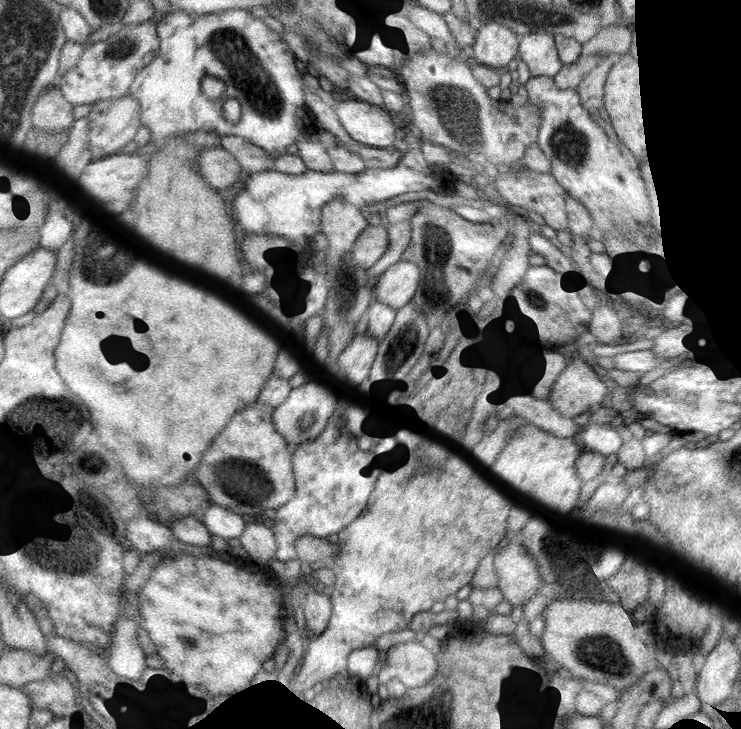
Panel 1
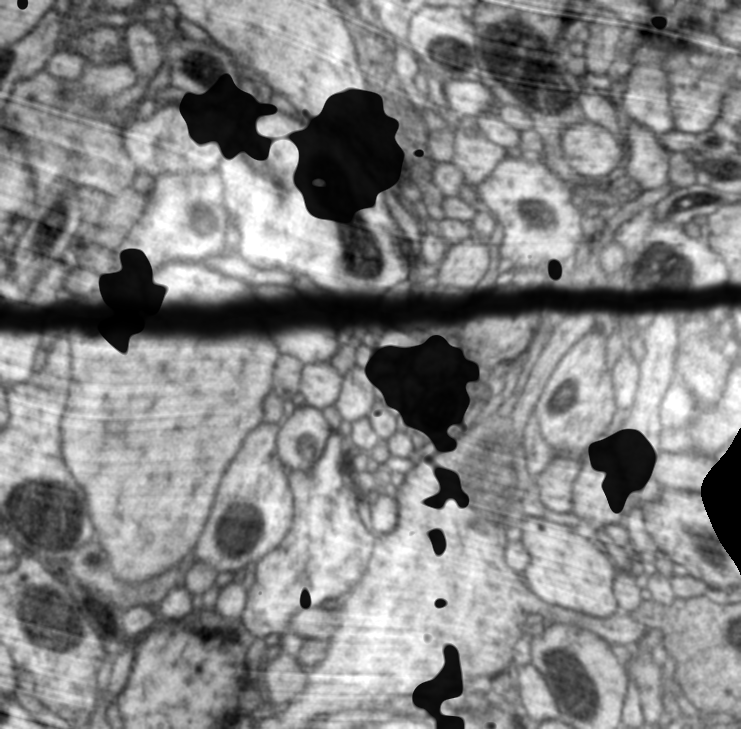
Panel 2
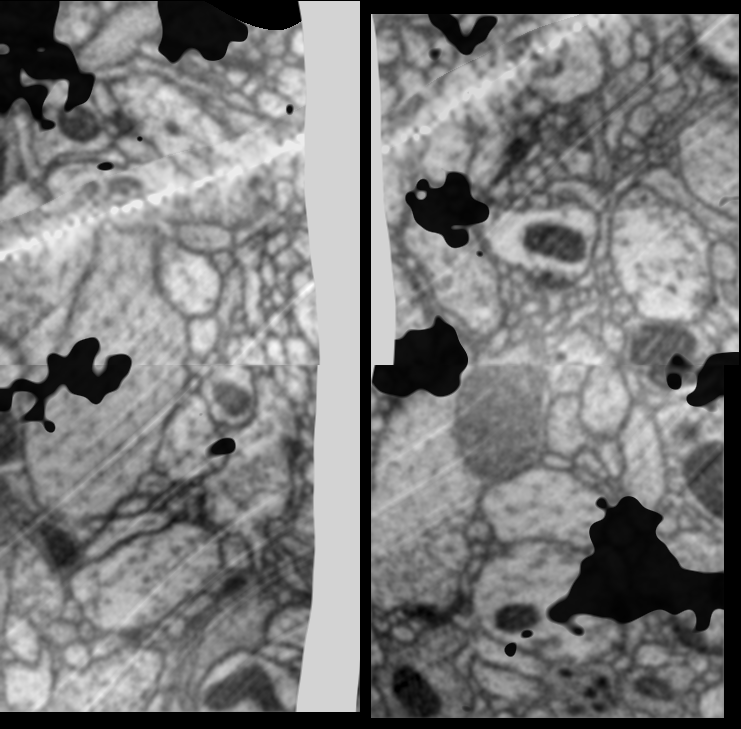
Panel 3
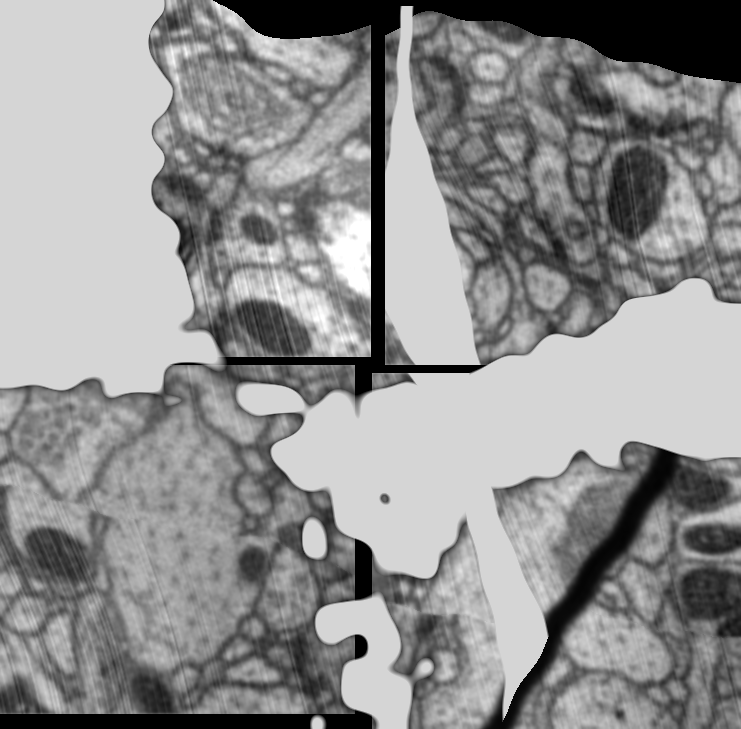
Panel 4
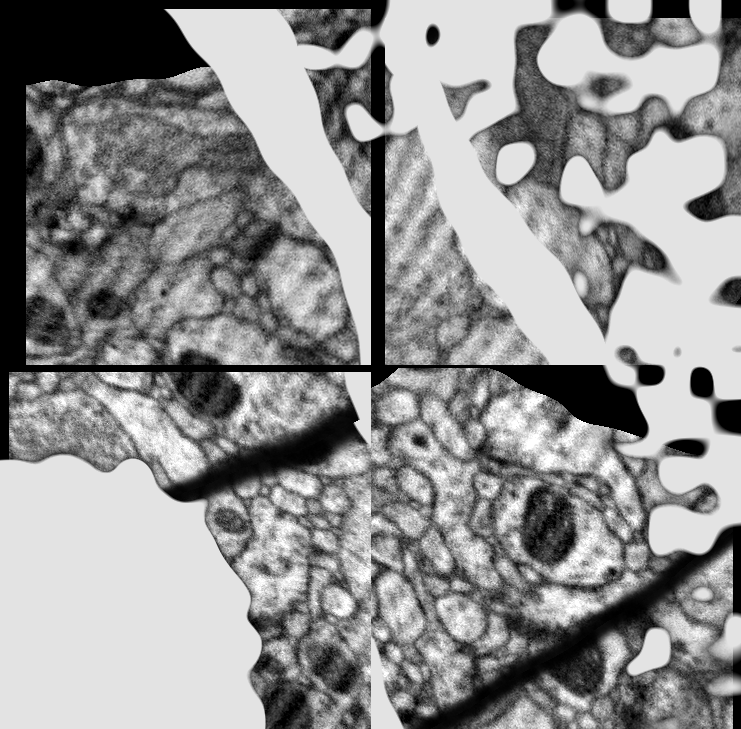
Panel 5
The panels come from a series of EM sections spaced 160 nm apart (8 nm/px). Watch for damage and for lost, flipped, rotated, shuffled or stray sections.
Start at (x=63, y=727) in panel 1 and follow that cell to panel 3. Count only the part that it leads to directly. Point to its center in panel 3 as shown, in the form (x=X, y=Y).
(x=27, y=688)

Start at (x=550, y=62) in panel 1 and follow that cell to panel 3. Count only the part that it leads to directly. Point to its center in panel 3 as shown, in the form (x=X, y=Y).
(x=619, y=32)

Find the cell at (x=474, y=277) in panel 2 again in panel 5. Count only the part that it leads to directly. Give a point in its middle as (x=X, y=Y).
(x=462, y=618)

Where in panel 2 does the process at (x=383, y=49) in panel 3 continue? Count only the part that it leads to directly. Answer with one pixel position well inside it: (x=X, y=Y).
(x=465, y=99)

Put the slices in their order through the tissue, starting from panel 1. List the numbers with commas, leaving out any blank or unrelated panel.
1, 2, 3, 4, 5

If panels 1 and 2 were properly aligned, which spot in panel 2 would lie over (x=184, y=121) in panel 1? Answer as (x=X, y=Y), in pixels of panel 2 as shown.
(x=275, y=260)

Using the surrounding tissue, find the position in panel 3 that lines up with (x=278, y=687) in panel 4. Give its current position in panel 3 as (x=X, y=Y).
(x=180, y=525)

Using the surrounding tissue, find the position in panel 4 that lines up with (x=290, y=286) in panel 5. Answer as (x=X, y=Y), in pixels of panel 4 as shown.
(x=343, y=250)

